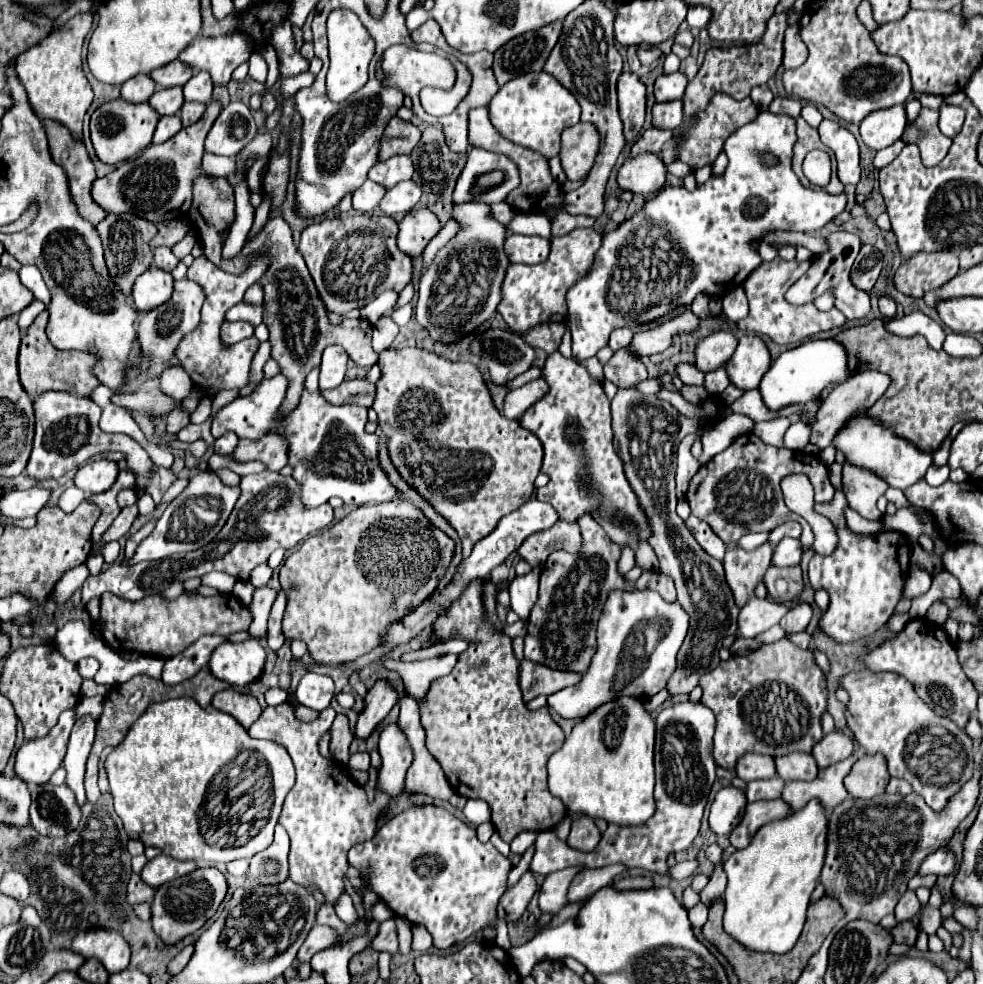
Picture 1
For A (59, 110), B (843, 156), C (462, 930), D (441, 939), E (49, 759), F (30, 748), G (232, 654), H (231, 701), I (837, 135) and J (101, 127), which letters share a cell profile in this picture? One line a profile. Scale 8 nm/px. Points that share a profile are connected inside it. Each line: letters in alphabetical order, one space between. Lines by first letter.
A
B I
C D
E F
G
H
J

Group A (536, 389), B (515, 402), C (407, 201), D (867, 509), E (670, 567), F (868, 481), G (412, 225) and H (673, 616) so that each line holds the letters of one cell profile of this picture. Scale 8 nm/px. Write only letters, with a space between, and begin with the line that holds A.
A B
C
D F
E
G
H

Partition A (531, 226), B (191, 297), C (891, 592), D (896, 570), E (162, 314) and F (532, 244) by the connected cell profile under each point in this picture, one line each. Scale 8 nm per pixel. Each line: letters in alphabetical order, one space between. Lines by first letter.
A
B E
C D
F

